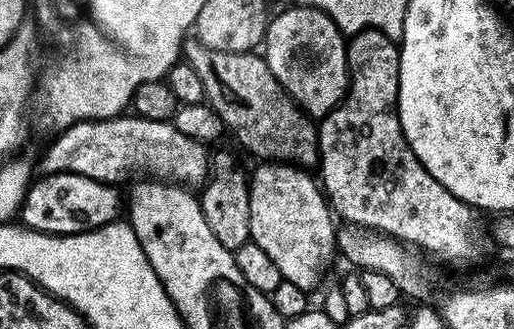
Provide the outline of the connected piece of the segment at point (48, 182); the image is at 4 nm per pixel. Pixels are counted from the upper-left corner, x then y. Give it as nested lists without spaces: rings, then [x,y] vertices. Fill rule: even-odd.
[[[78,173],[43,174],[28,188],[24,203],[20,206],[19,222],[29,231],[41,231],[47,235],[77,235],[105,227],[107,223],[117,222],[122,215],[122,195],[110,183],[94,181],[90,177],[82,177]]]

